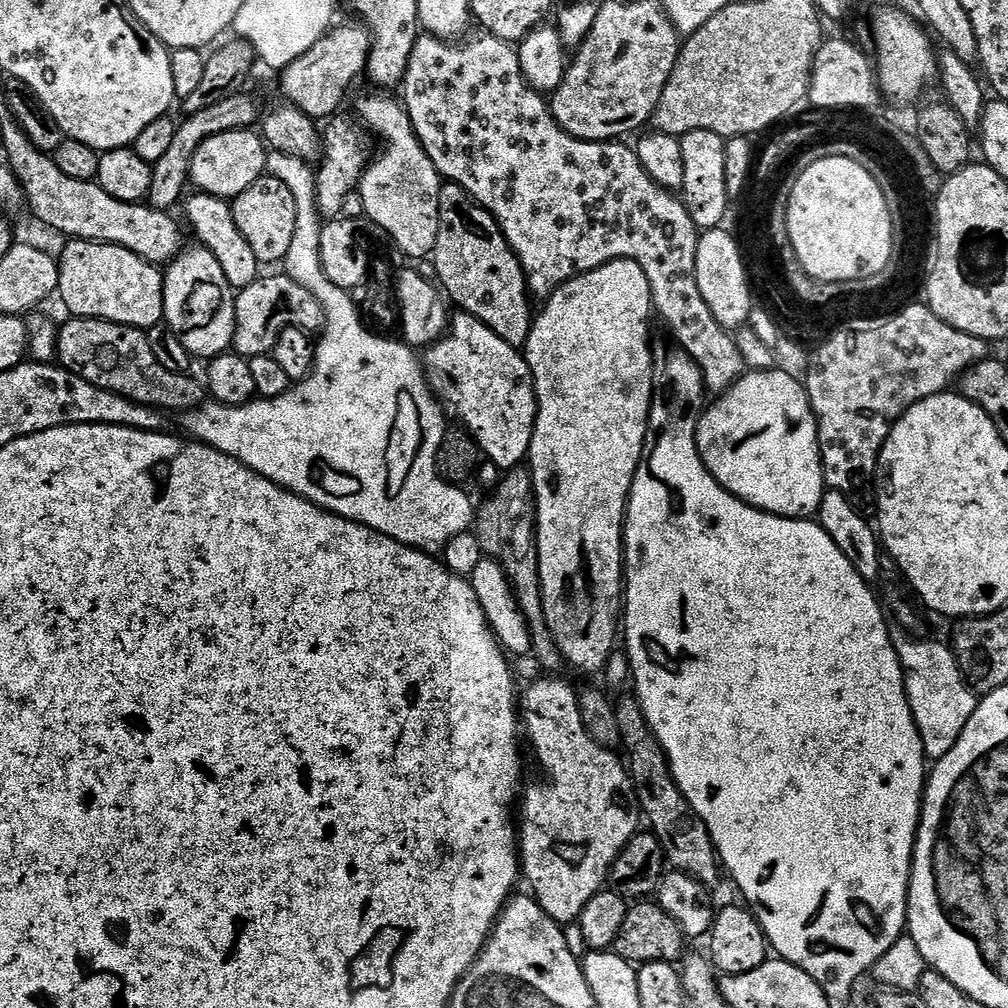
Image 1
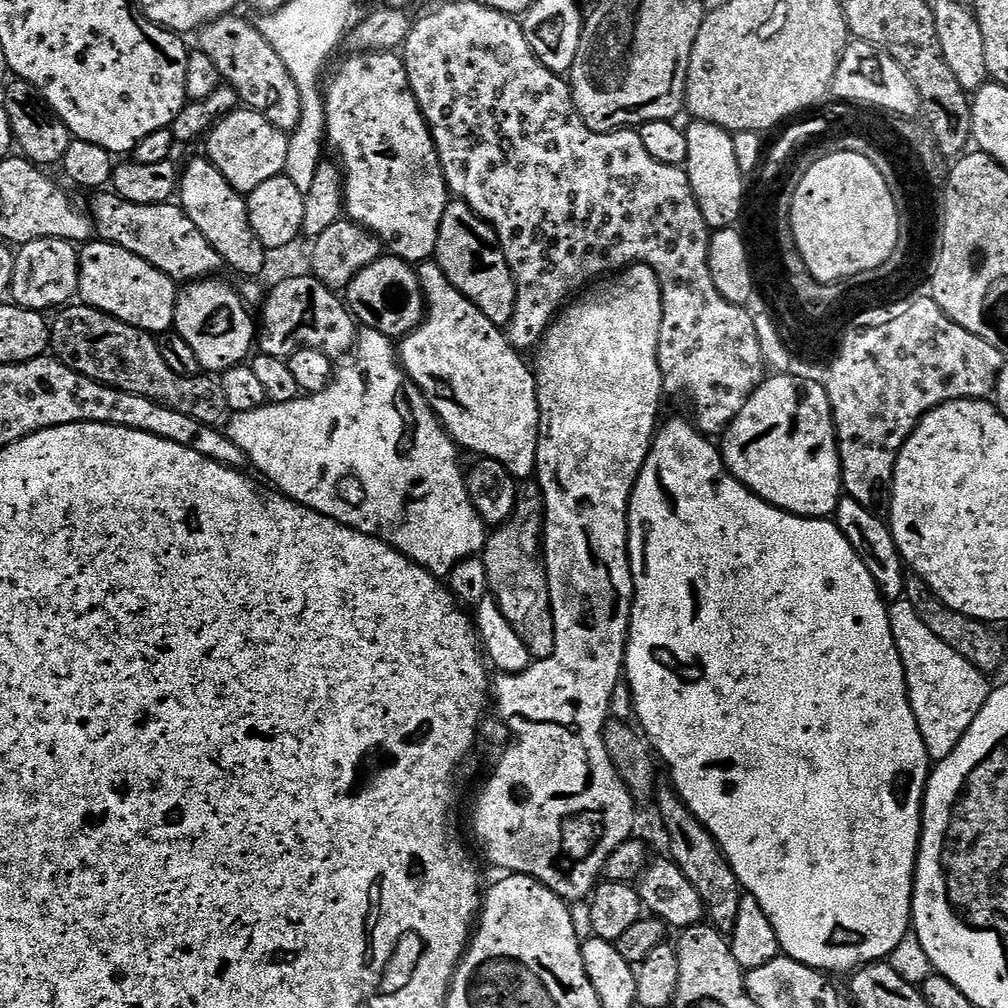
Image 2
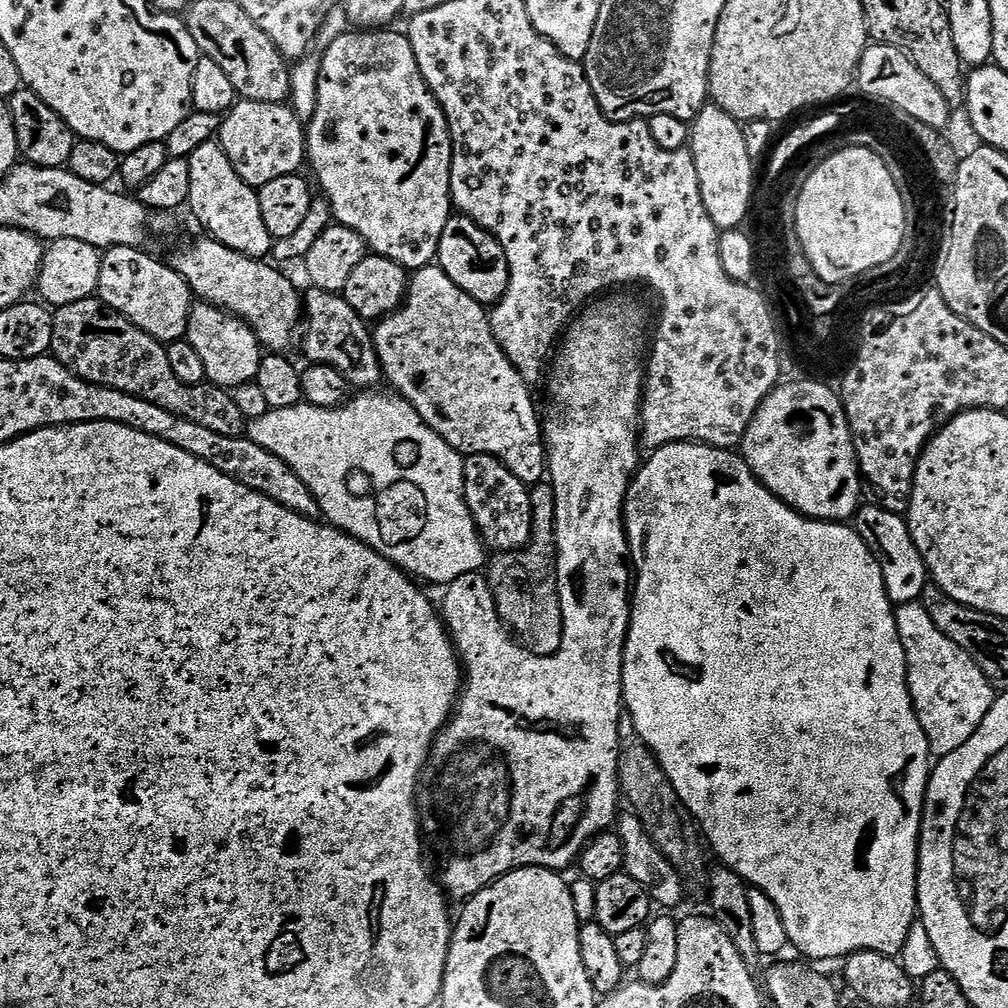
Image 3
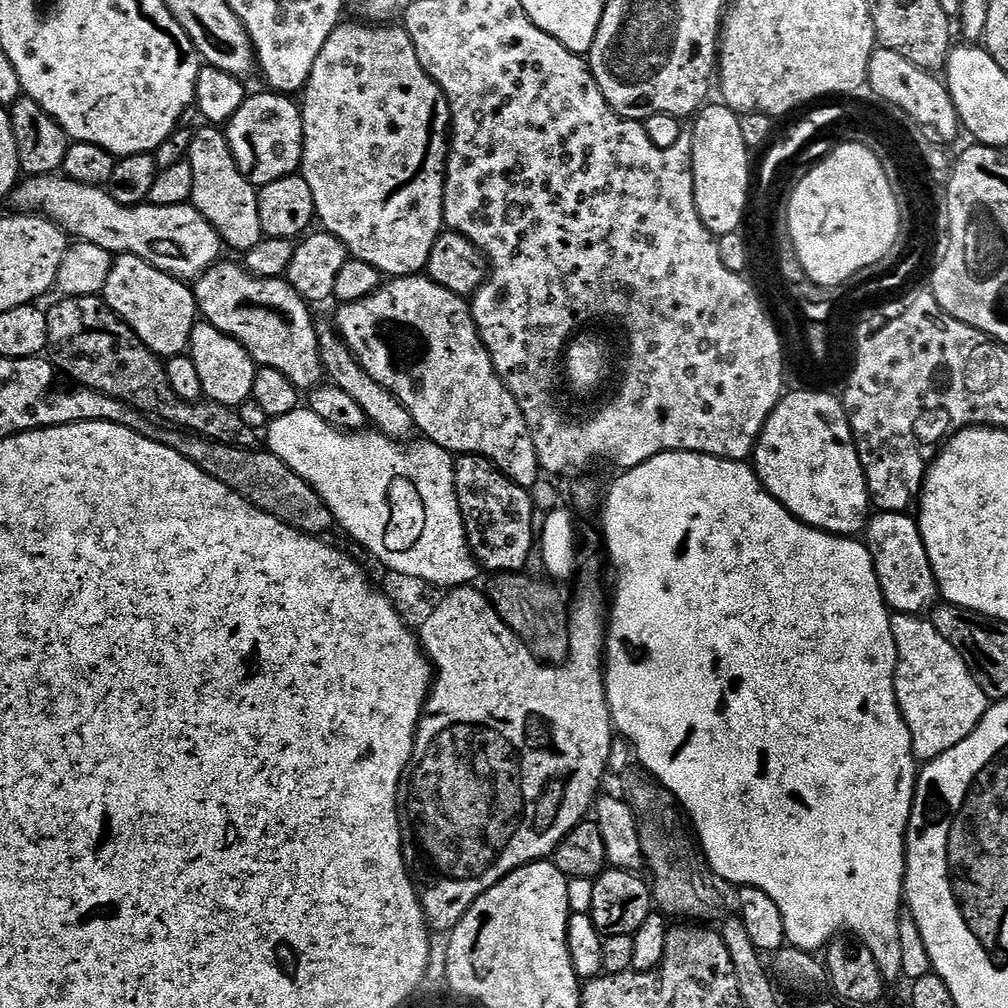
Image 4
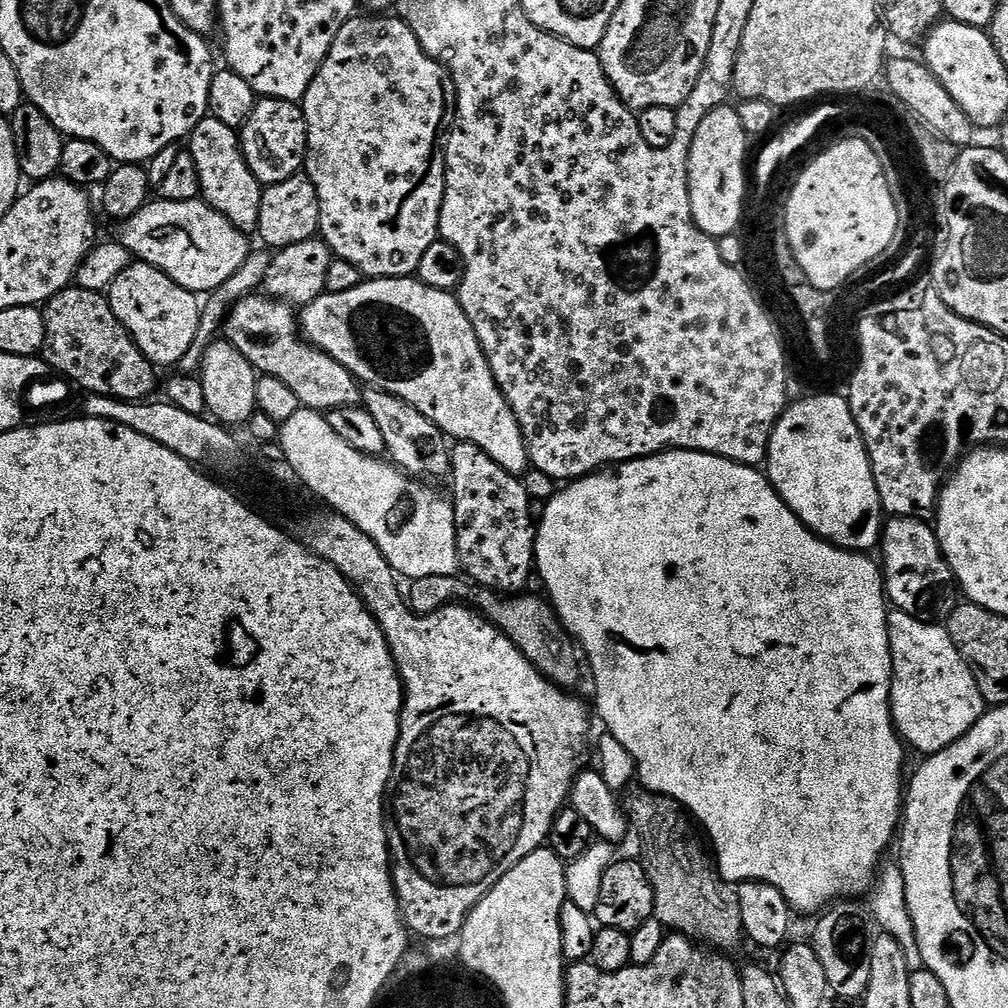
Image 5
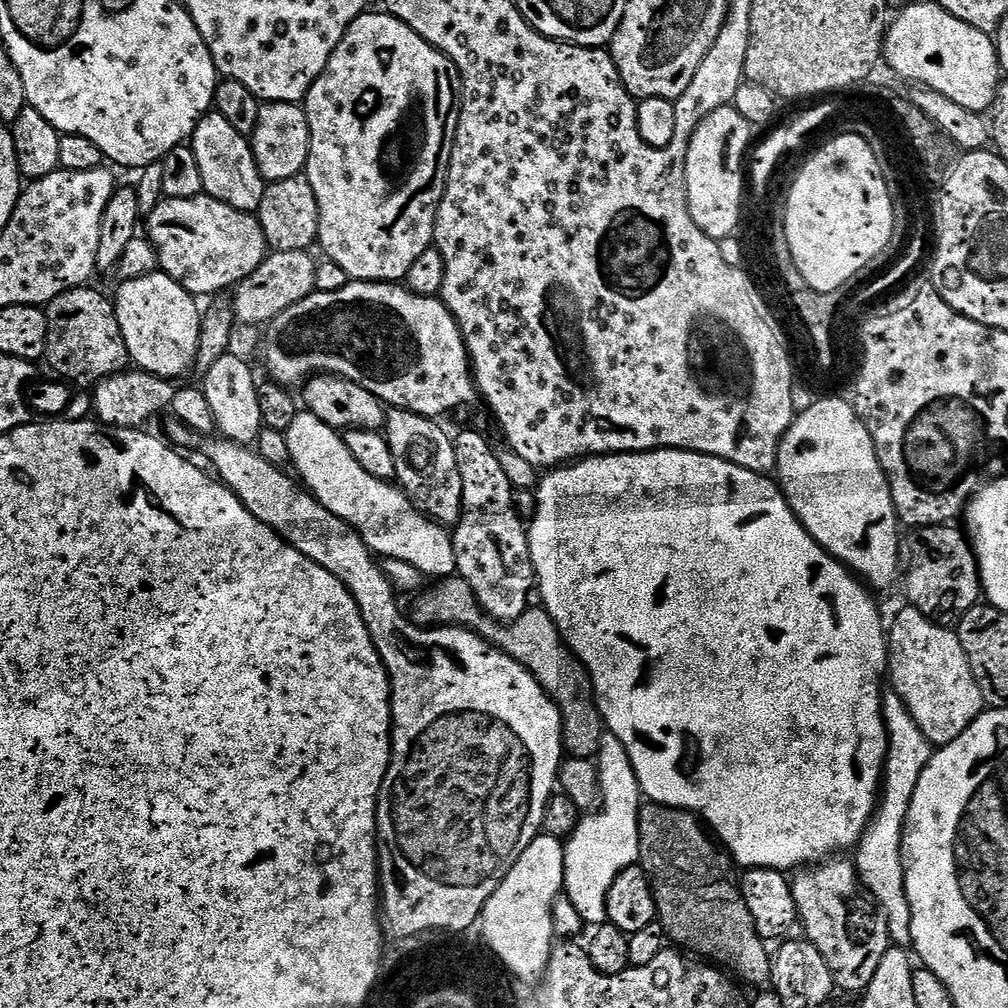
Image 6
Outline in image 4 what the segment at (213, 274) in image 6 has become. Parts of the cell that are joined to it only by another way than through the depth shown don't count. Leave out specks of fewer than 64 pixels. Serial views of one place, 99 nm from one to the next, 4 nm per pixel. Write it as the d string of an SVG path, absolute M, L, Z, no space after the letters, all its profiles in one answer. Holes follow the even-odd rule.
M53 174L21 179L11 194L10 204L24 214L47 216L77 241L102 246L102 250L113 254L137 256L185 282L203 276L221 259L219 234L191 203L178 206L154 206L147 202L135 206L119 204L104 188L82 186L82 182L74 182L63 174Z

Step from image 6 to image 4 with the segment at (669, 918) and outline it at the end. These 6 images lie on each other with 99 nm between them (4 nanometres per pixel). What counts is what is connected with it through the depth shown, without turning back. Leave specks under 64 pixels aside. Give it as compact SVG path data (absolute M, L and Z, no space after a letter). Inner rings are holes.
M628 770L619 777L620 784L624 787L622 799L632 808L636 816L638 838L641 842L641 854L644 856L646 868L652 871L650 887L654 897L654 904L665 917L685 916L688 922L712 922L720 912L720 892L716 889L717 877L708 866L708 859L704 856L704 849L700 847L689 821L676 797L670 790L666 790L653 780L651 776L640 770Z

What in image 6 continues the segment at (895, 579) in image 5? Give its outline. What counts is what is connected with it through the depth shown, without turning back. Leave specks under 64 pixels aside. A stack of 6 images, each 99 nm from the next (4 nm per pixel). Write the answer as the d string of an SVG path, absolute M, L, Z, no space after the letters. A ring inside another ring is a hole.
M956 526L913 528L900 541L902 584L908 591L907 603L916 607L926 619L944 628L959 625L970 609L982 600L980 567L965 533Z

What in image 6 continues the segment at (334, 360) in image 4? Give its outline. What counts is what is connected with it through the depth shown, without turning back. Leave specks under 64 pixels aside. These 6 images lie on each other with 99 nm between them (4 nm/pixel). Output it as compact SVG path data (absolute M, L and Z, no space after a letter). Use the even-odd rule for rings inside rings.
M391 407L385 413L384 433L394 455L396 480L401 491L405 492L412 505L429 519L452 528L461 516L462 476L458 474L457 455L454 454L453 448L455 441L437 424L439 423L431 417L416 415L404 408Z

